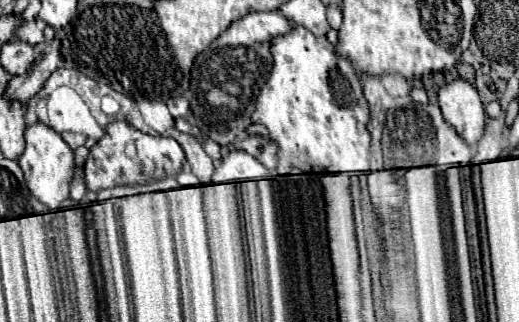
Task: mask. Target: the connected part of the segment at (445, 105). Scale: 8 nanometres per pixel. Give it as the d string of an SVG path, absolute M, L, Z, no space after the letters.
M463 79L445 83L439 89L439 107L447 123L451 123L469 145L481 139L485 111L473 83L467 83Z

